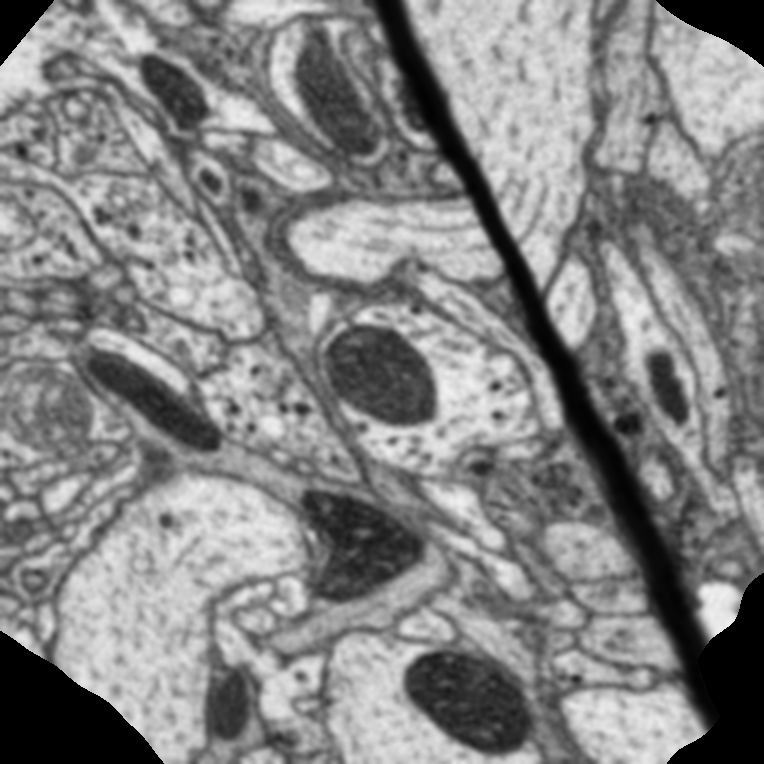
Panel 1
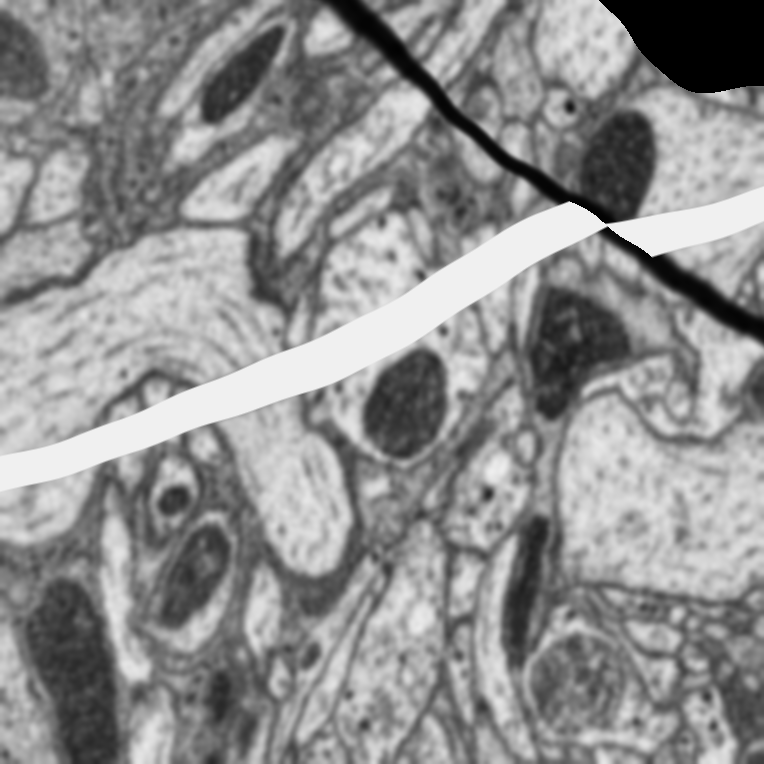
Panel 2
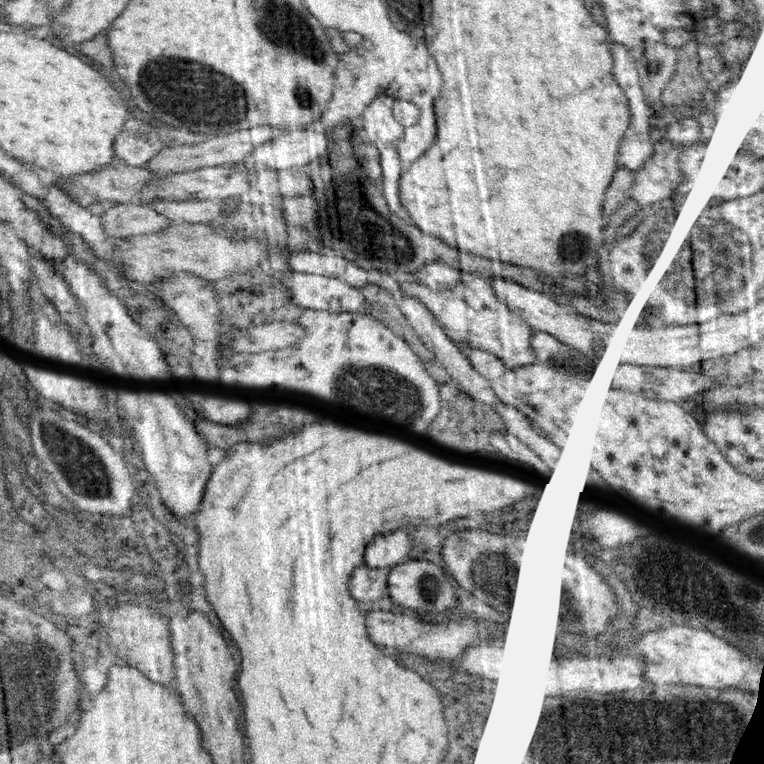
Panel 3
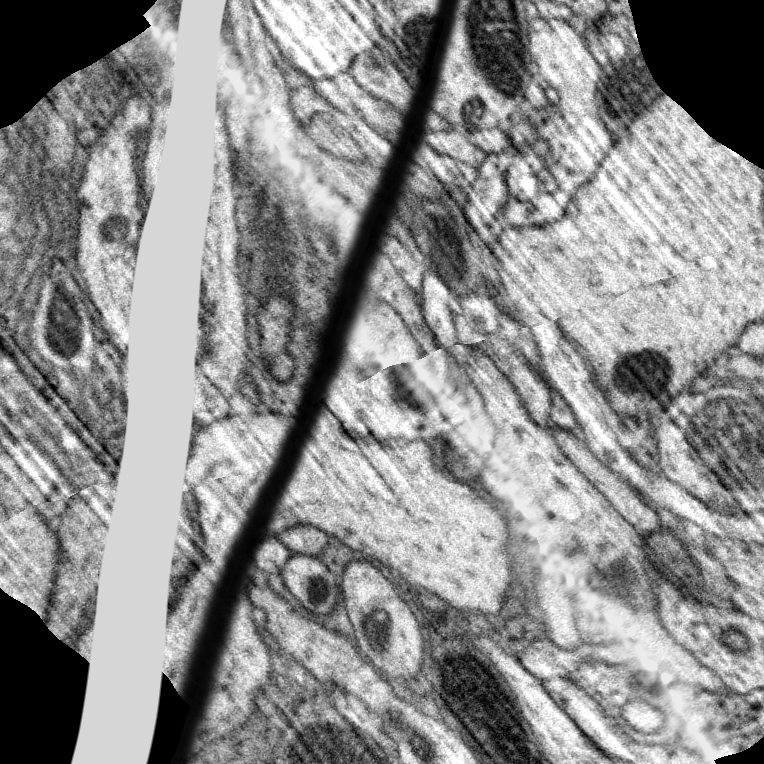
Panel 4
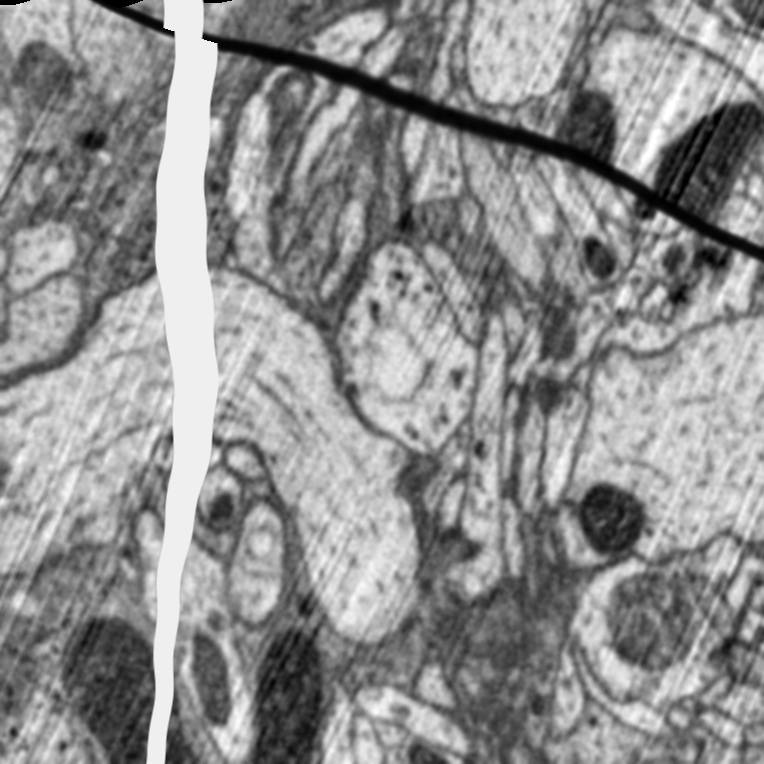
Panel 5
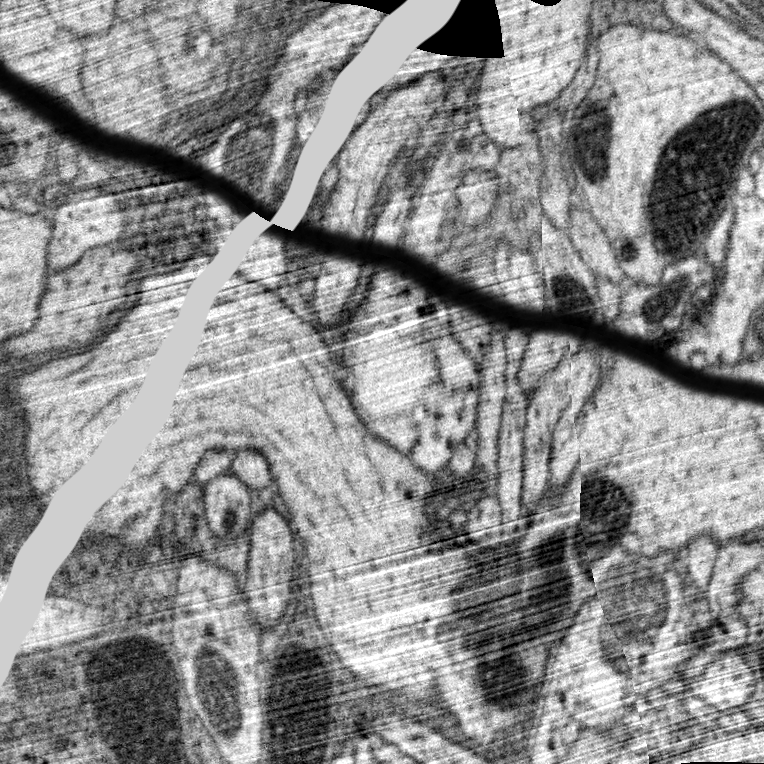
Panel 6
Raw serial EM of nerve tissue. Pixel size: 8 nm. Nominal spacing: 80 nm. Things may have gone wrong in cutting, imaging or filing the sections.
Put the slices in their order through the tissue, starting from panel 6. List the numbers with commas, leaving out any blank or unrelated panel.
6, 5, 4, 3, 2, 1

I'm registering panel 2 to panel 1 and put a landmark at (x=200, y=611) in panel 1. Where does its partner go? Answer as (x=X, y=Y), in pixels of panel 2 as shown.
(x=696, y=463)

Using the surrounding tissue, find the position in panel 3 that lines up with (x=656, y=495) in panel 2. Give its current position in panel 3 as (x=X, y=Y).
(x=493, y=150)

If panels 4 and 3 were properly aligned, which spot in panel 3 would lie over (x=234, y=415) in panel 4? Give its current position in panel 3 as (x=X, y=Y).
(x=212, y=466)

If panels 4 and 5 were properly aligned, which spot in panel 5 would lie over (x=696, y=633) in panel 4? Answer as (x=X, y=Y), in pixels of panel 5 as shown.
(x=507, y=760)

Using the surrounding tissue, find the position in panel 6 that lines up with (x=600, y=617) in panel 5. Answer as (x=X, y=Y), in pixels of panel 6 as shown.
(x=589, y=634)

